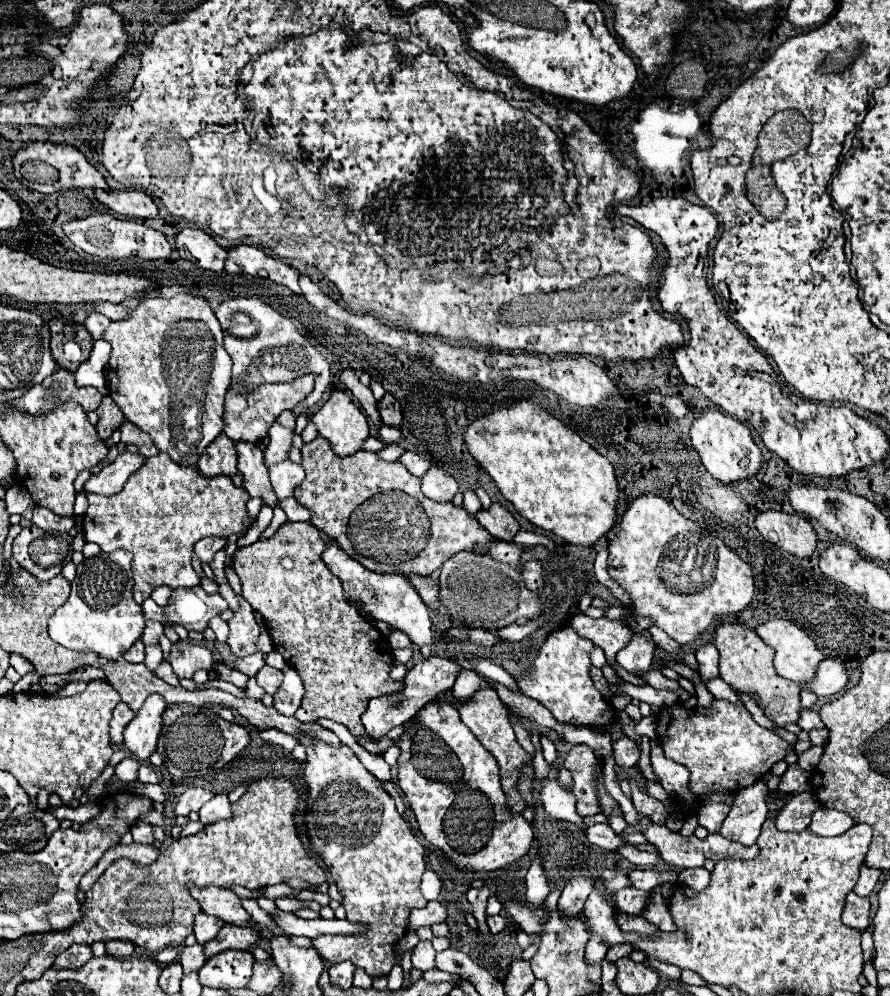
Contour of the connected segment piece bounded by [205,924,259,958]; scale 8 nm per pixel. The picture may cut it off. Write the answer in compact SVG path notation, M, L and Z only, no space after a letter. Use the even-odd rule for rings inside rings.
M225 924L221 928L219 936L205 944L205 956L211 958L211 956L215 956L219 952L225 952L225 950L247 950L253 944L257 944L257 940L259 940L257 930Z

